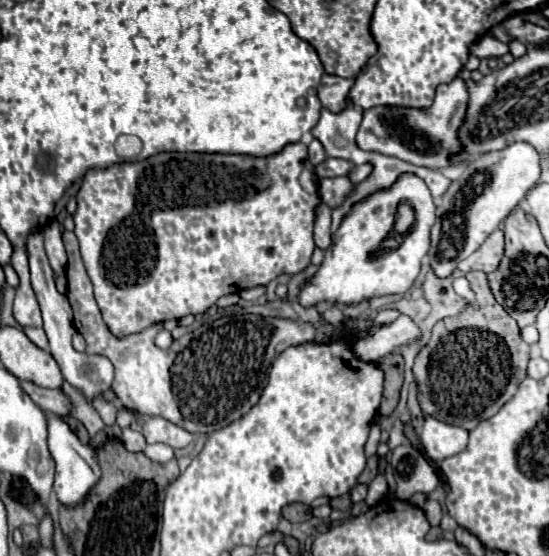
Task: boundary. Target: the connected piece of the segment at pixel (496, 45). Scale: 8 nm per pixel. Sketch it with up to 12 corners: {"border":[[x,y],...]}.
{"border":[[490,35],[472,45],[476,57],[502,57],[510,53],[506,43]]}

